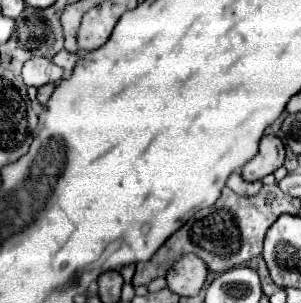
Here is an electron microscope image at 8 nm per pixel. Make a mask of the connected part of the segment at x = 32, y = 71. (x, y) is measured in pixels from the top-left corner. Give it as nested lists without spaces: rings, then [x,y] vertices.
[[[30,58],[22,68],[24,84],[34,86],[34,88],[56,82],[62,78],[62,74],[64,74],[64,70],[46,58]]]

